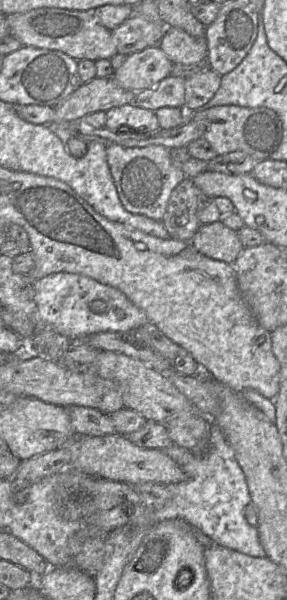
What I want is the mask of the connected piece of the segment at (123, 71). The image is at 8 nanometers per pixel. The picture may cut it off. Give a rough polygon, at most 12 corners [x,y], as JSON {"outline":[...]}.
{"outline":[[155,45],[127,55],[112,78],[138,92],[170,76]]}

